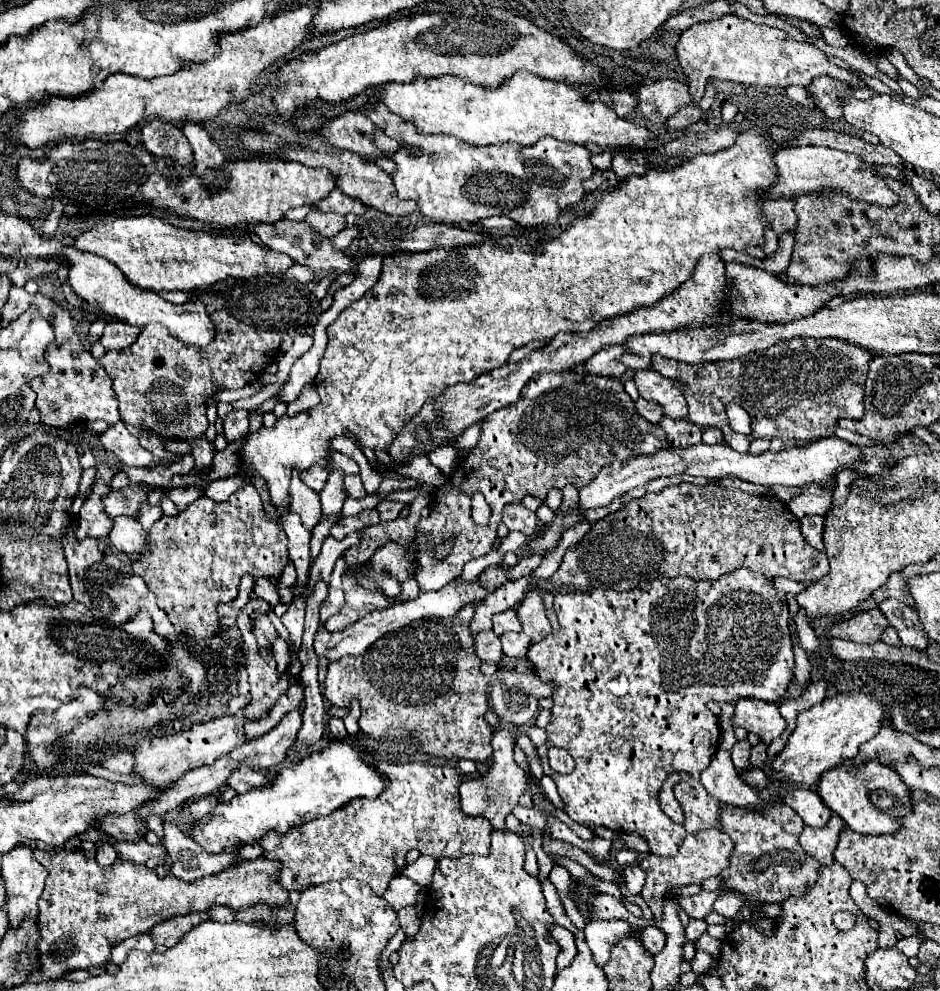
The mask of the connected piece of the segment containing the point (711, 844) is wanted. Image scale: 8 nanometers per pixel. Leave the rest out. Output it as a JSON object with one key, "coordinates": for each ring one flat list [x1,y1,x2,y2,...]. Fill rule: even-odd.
{"coordinates":[[710,828,696,834,689,834,676,856,662,858,656,854,648,854,640,866,646,872,646,884,642,888,642,898,648,902,650,910,654,912,654,918,662,916,662,904,666,898,666,892,674,886,686,886,686,884,702,884,710,876,718,876,724,866,728,866,728,856,732,854,732,842,724,832,718,828]]}

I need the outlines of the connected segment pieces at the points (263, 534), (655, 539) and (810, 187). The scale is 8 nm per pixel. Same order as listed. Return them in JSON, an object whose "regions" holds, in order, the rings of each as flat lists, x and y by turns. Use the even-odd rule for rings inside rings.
{"regions":[[[248,484,234,492,226,502,212,502,210,498,200,496,178,516,162,516,156,520,148,532,148,548,140,554,140,560,132,564,132,572,144,578,146,586,156,594,158,606,168,614,176,630,194,640,208,640,222,630,216,608,218,604,232,602,238,596,240,578,244,574,250,574,252,578,280,576,286,562,286,532,280,530,270,514,264,512,258,490]],[[691,483,666,486,658,494,646,494,626,504,620,512,592,524,586,536,568,548,560,568,552,576,552,586,562,590,590,590,590,588,636,588,636,582,648,582,656,578,688,576,694,580,720,578,736,568,750,568,764,574,768,580,786,576,798,582,816,582,828,574,828,558,810,544,806,544,798,518,776,496,752,496,740,490,728,489,716,484]],[[794,146,776,152,776,164,780,168,780,180,776,184,776,196,772,196,772,200,778,200,782,196,796,198,800,194,820,192,824,188,838,188,840,192,850,194,856,200,866,200,880,206,896,206,900,202,896,192,892,192,892,188,876,172,874,164,864,162,862,156,856,154,848,154,824,146]]]}

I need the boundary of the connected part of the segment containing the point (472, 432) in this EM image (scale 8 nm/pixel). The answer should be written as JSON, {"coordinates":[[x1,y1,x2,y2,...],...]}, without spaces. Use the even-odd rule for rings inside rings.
{"coordinates":[[476,424,476,428,468,428,468,432,464,432,464,436,460,436,460,440,456,440,456,448,460,450,460,454,468,452,476,446,478,434,480,434,480,424]]}

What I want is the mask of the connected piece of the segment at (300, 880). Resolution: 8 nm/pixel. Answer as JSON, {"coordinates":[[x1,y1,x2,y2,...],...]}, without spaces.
{"coordinates":[[380,760,378,770,390,780,378,798,352,800,332,816,310,820,284,836,276,836,276,832,264,836,260,846,266,850,266,858,282,862,280,882,286,890,302,892,310,884,348,877,367,882,382,896,394,874,406,866,408,850,416,849,436,860,488,852,490,824,480,816,464,816,460,810,460,774,456,768]]}

